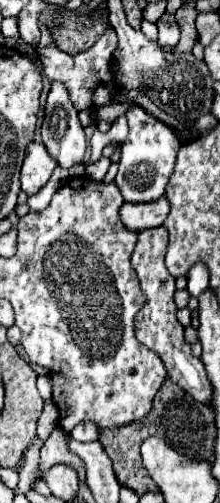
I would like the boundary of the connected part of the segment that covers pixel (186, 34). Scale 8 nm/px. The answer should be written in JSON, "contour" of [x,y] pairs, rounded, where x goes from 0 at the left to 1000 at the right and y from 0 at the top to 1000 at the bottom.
{"contour":[[[800,40],[823,62],[818,83],[786,95],[786,103],[868,103],[895,83],[873,72],[873,52],[886,52],[886,40]]]}

